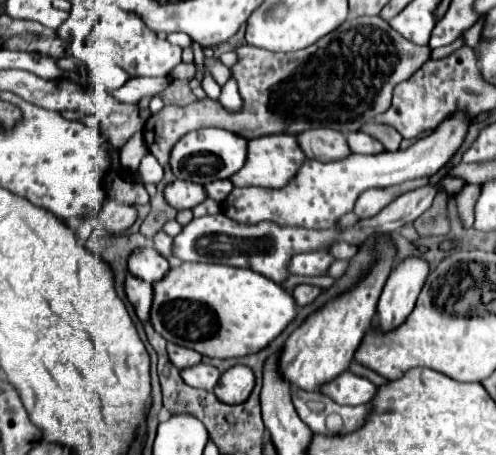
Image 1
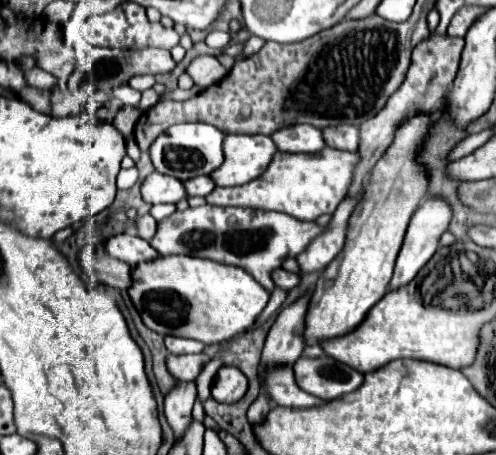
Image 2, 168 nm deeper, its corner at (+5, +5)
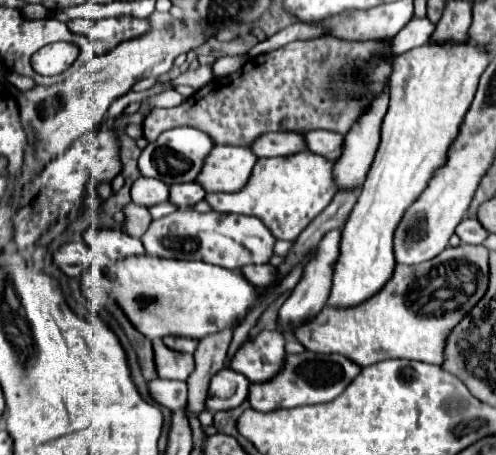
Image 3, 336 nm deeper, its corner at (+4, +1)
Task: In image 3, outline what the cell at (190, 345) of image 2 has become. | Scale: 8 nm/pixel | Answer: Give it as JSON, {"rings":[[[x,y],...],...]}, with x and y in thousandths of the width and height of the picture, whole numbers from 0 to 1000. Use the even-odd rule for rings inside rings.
{"rings":[[[337,738],[329,743],[329,756],[337,765],[349,765],[353,774],[381,774],[389,778],[397,765],[397,747],[381,747],[381,743],[353,743],[353,738]]]}

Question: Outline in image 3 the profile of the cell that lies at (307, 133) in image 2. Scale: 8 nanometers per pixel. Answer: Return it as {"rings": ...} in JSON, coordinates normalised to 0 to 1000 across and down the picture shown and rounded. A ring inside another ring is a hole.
{"rings":[[[542,290],[534,299],[522,299],[522,308],[514,308],[506,325],[522,347],[546,347],[611,334],[619,330],[619,316],[611,295],[599,290]]]}

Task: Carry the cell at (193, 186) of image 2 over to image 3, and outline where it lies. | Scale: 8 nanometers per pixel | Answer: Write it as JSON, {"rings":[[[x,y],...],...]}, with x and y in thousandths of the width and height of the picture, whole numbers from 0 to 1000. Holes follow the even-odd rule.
{"rings":[[[389,400],[389,404],[349,404],[345,422],[341,422],[341,440],[357,457],[385,457],[409,435],[413,435],[413,418],[397,400]]]}

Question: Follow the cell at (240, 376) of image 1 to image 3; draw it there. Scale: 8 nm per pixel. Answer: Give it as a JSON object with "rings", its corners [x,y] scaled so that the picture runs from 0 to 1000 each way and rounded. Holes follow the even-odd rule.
{"rings":[[[450,809],[425,831],[421,866],[413,879],[417,901],[466,901],[478,897],[502,866],[502,835],[466,809]]]}

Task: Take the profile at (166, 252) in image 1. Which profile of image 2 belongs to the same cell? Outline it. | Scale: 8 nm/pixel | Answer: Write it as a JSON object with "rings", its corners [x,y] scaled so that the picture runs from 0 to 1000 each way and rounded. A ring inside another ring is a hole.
{"rings":[[[302,470],[282,475],[274,497],[278,497],[278,519],[290,523],[290,527],[302,527],[310,519],[310,510],[315,510],[315,484]]]}

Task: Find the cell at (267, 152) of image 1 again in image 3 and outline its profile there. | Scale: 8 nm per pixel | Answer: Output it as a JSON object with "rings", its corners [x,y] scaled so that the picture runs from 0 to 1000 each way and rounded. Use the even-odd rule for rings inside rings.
{"rings":[[[433,321],[413,352],[397,400],[413,422],[478,422],[498,404],[514,356],[518,343],[506,325]]]}

